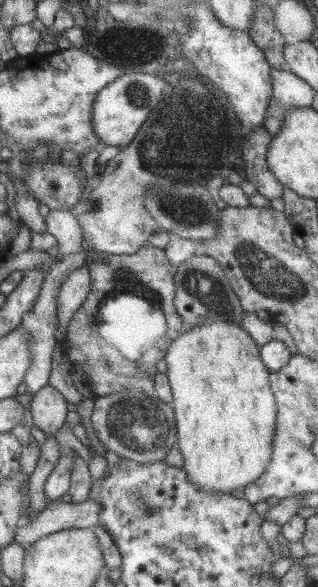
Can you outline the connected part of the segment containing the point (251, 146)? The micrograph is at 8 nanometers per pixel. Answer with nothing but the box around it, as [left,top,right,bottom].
[242,127,284,199]

